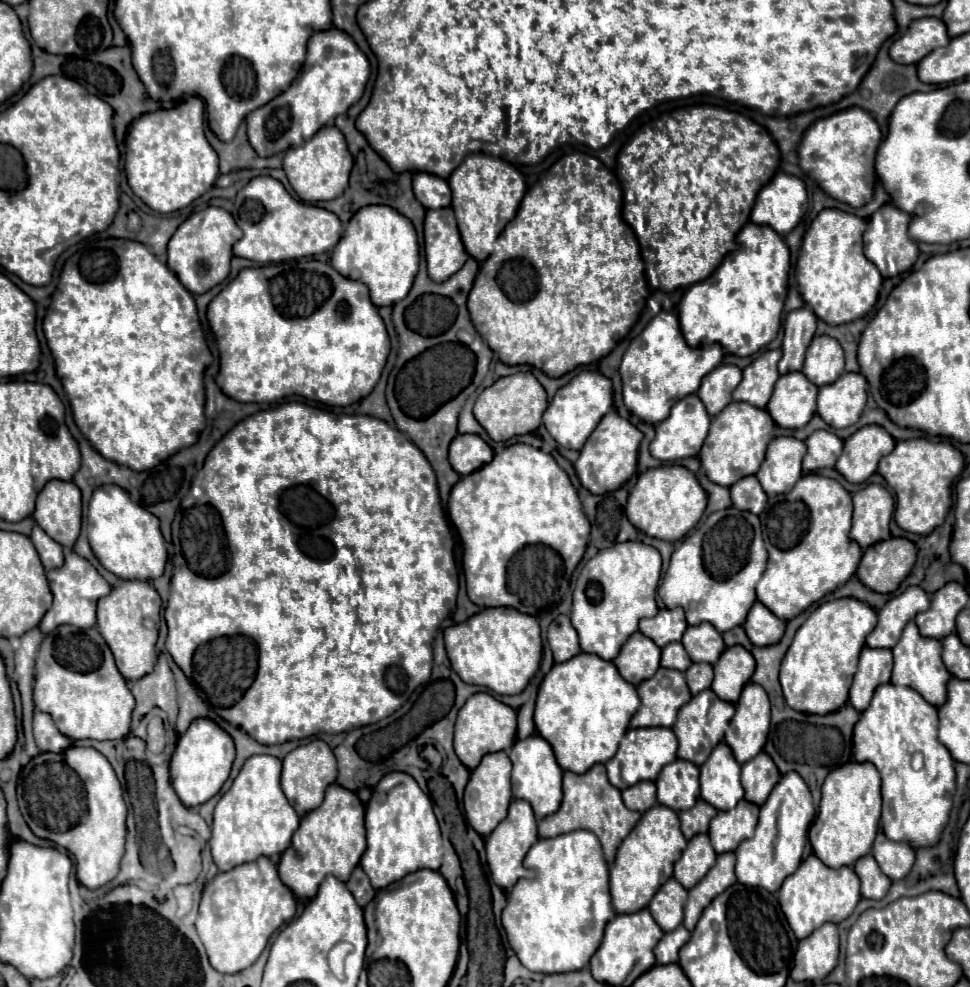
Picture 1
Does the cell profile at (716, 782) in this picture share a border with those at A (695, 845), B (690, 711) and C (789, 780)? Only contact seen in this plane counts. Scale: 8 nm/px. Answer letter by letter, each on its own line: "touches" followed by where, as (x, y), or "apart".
A: apart
B: touches (710, 753)
C: apart

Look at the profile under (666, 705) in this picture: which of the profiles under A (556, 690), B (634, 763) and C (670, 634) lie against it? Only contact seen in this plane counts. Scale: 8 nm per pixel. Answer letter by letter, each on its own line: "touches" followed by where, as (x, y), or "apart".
A: touches (637, 708)
B: touches (649, 726)
C: apart

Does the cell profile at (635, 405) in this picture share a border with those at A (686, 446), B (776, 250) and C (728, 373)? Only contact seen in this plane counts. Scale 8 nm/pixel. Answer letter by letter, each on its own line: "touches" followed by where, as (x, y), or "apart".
A: touches (672, 406)
B: touches (689, 344)
C: touches (706, 375)

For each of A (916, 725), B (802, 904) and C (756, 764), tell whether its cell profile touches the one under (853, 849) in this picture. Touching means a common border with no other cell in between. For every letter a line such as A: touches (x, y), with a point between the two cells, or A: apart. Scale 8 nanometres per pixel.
A: touches (881, 785)
B: touches (828, 865)
C: apart

